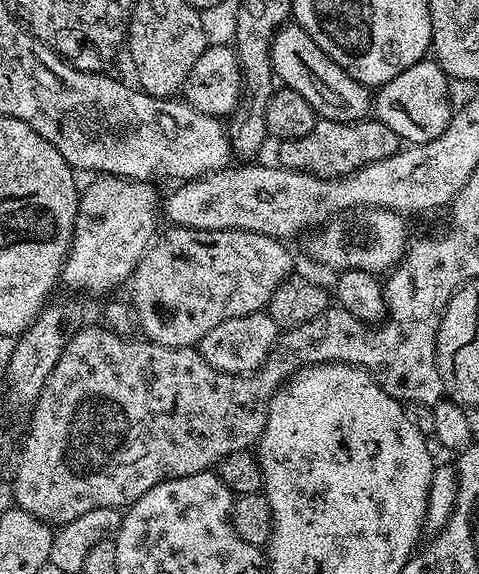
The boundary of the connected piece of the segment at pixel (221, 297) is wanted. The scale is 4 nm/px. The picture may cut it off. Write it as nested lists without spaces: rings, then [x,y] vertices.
[[[172,227],[169,230],[164,238],[161,236],[148,246],[144,258],[130,278],[130,309],[134,314],[135,324],[137,321],[144,332],[141,334],[156,345],[175,349],[199,346],[202,335],[206,335],[206,331],[211,331],[213,327],[218,327],[218,323],[226,323],[226,319],[234,319],[238,315],[261,312],[274,295],[275,289],[293,272],[292,257],[283,240],[241,229]]]

